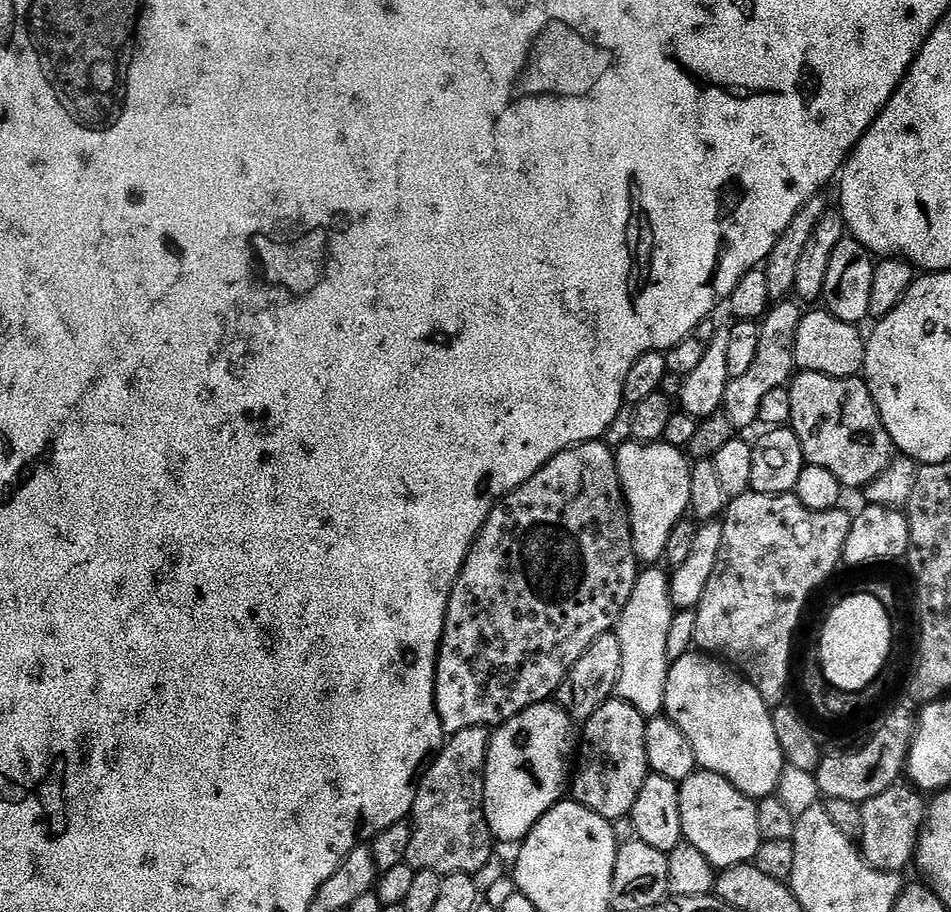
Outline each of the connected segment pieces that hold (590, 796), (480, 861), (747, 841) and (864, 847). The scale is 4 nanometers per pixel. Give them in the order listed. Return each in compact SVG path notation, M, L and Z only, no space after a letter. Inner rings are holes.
M607 700L589 720L583 721L582 735L578 740L578 759L570 776L570 796L576 803L586 806L594 814L613 822L631 817L634 802L650 775L648 755L646 754L646 718L625 700Z
M467 728L451 733L450 739L434 759L423 769L416 784L416 797L412 803L409 849L406 863L417 870L434 870L441 874L466 872L477 874L488 864L492 856L494 837L488 829L488 819L484 816L484 771L488 761L488 728Z
M697 770L690 778L679 781L678 810L682 814L682 837L694 850L706 854L712 867L717 870L733 868L739 864L752 862L762 843L760 827L758 826L757 801L751 796L742 794L726 778L713 772Z
M897 782L882 794L865 800L860 805L862 828L858 837L858 847L864 861L879 872L900 874L907 864L913 863L920 829L926 824L925 797L915 787L903 788L902 785L903 783Z

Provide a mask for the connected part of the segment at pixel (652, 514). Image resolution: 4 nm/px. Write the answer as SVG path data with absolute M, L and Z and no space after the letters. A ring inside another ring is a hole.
M629 442L615 449L614 455L624 501L628 503L628 520L632 524L632 549L641 565L655 565L665 559L671 531L685 519L689 511L693 465L681 449L663 442Z

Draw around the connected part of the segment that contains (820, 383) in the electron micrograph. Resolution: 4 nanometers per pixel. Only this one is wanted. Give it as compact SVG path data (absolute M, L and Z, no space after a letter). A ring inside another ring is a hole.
M797 371L787 385L790 394L791 429L796 433L798 442L802 442L804 458L808 464L822 470L830 470L834 478L845 489L863 490L872 480L878 478L894 459L894 445L882 418L876 409L874 398L863 379L847 376L834 378L817 372Z

